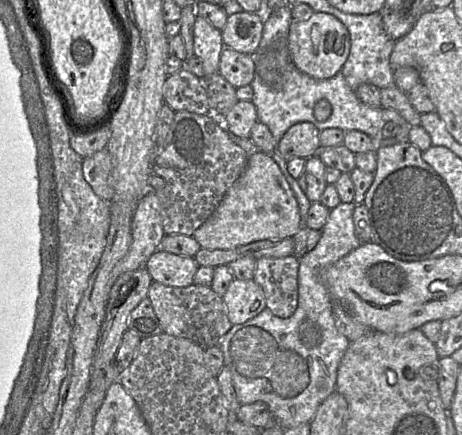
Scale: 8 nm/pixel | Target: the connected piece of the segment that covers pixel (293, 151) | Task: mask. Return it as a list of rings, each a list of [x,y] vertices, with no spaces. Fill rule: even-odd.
[[[310,122],[291,126],[277,144],[277,150],[287,162],[293,158],[316,156],[320,150],[320,131]]]

